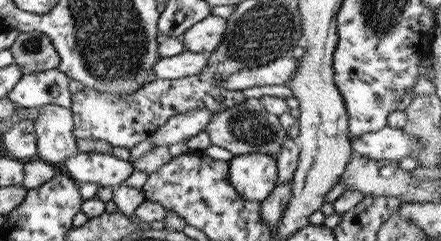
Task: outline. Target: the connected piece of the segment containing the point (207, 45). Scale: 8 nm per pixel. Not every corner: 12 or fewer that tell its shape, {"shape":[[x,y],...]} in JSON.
{"shape":[[225,19],[193,23],[181,36],[185,52],[207,55],[221,45]]}

